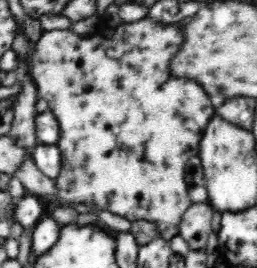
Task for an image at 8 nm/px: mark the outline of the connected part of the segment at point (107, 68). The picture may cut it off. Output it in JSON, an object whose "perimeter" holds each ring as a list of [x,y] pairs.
{"perimeter":[[[151,17],[133,23],[121,22],[110,29],[113,35],[113,44],[111,44],[111,38],[105,38],[105,36],[83,37],[69,29],[56,29],[42,33],[40,40],[33,45],[30,55],[31,80],[35,83],[38,96],[47,100],[48,110],[55,115],[60,127],[60,135],[56,142],[61,151],[60,174],[53,179],[57,192],[51,200],[44,203],[48,213],[55,207],[84,204],[90,208],[96,208],[96,210],[108,210],[111,214],[123,216],[132,223],[135,220],[152,222],[157,225],[163,239],[169,240],[179,234],[183,214],[194,203],[190,199],[190,192],[185,181],[185,166],[192,156],[198,154],[197,144],[201,142],[201,132],[205,132],[205,124],[209,124],[209,120],[215,116],[215,112],[213,112],[215,106],[209,104],[209,96],[205,96],[205,90],[201,88],[201,84],[193,84],[193,80],[177,80],[177,77],[170,73],[171,60],[169,60],[169,56],[173,56],[173,52],[177,52],[177,44],[181,44],[181,36],[177,36],[177,28],[181,28],[181,24],[185,24],[185,20],[169,24],[157,22]]]}

